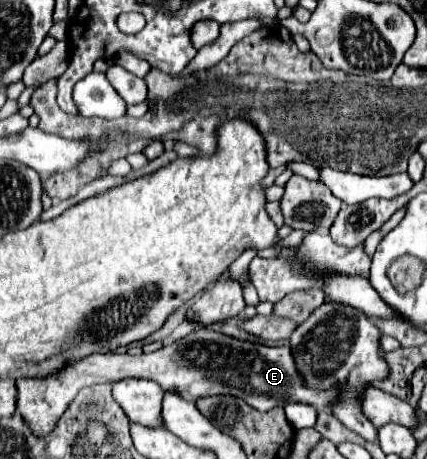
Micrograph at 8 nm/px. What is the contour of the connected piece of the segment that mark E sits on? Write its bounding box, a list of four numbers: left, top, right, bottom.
[17,329,335,439]

